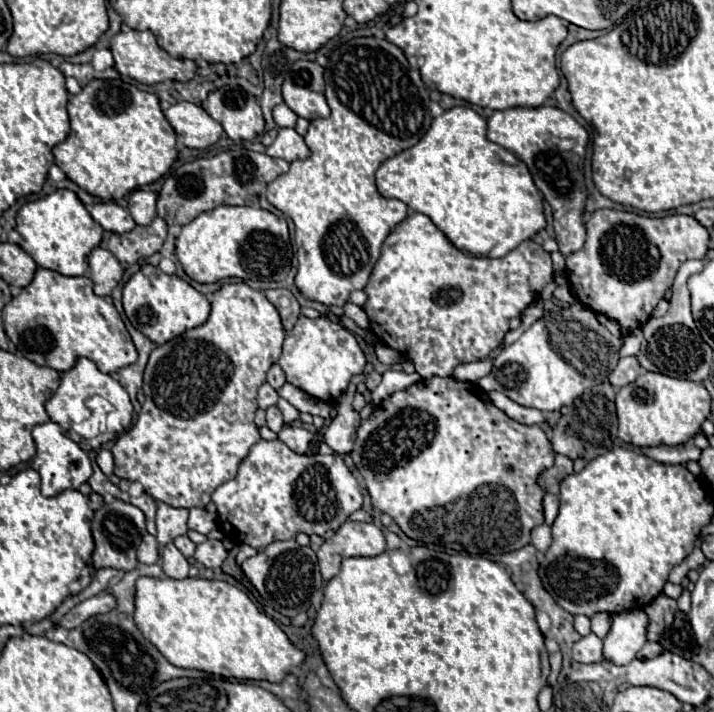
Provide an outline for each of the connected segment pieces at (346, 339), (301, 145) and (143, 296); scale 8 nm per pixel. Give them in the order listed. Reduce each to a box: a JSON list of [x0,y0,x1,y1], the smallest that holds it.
[[279,317,365,403],[265,129,311,163],[123,265,211,345]]

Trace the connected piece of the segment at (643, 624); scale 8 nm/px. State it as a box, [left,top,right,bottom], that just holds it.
[603,609,647,665]

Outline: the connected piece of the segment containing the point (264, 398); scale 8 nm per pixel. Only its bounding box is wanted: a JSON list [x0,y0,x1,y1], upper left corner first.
[257,383,279,409]

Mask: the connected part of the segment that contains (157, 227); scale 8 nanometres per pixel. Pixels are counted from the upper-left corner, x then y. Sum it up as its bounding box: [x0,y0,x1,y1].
[107,217,167,265]

